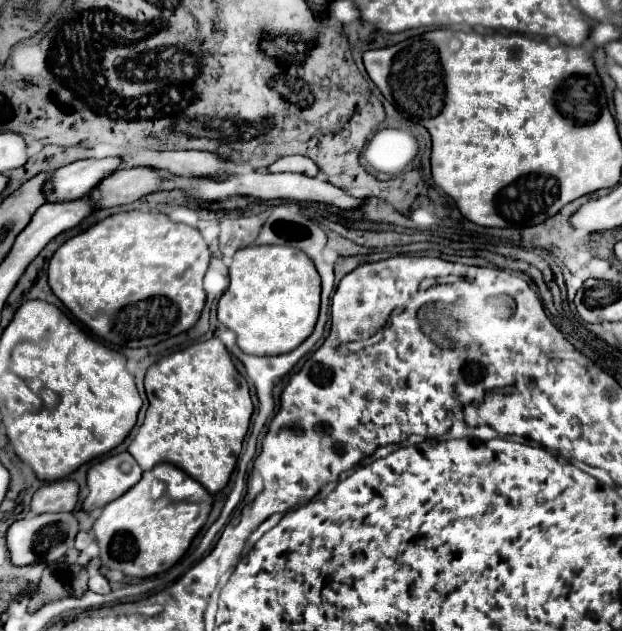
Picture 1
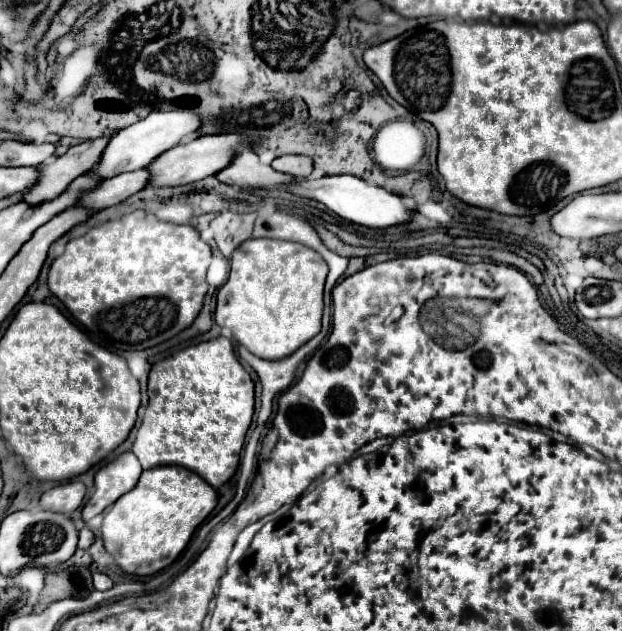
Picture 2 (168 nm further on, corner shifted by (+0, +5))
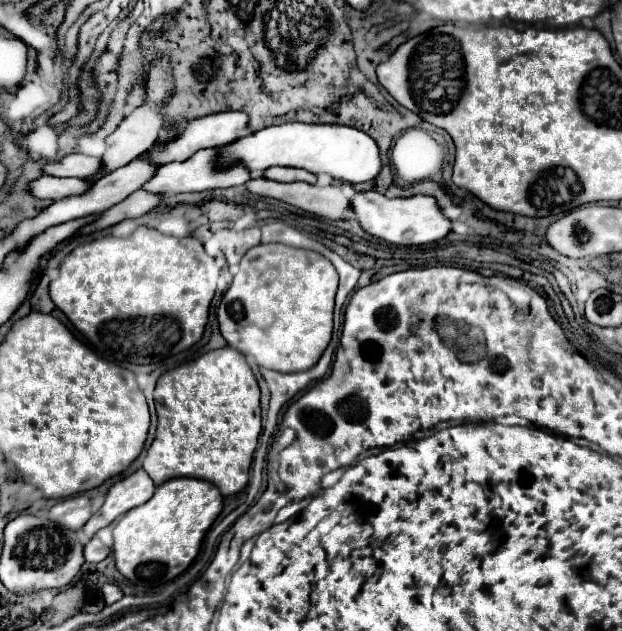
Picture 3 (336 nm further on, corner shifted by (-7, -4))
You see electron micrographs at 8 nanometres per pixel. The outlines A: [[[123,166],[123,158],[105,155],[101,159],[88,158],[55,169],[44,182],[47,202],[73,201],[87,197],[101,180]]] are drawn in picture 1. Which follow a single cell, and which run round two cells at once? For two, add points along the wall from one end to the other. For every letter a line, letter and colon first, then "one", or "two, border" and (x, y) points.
A: one

